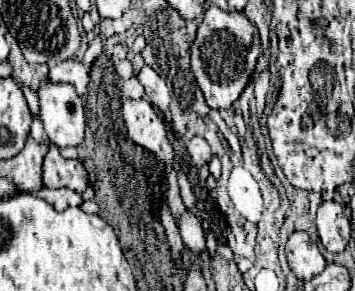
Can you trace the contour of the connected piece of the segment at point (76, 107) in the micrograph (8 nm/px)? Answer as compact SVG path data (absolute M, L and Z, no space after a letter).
M45 82L37 94L47 138L59 148L79 146L85 138L85 114L75 88L71 84Z

